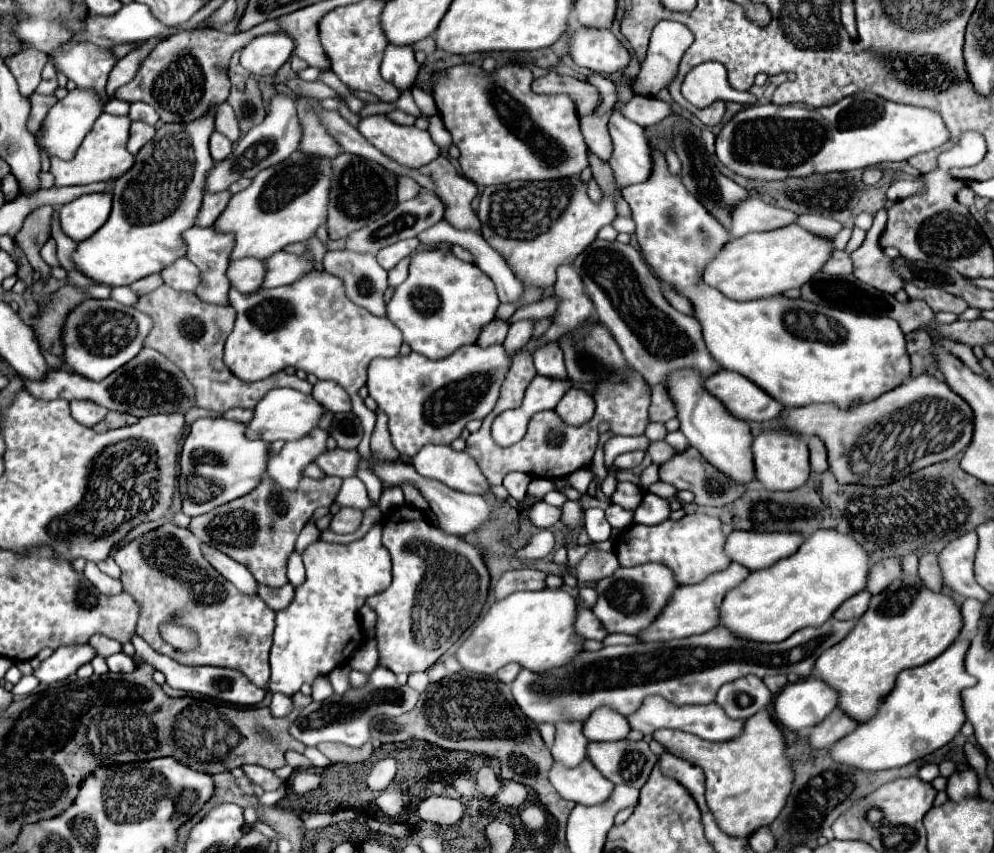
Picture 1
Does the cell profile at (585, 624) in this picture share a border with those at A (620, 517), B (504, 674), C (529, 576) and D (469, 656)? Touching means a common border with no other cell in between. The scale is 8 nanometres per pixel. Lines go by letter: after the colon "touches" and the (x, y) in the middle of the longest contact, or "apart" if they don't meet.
A: apart
B: apart
C: apart
D: touches (573, 622)

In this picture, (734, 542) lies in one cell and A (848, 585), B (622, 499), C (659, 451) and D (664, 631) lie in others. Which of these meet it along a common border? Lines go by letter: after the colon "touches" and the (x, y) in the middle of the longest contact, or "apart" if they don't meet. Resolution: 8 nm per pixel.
A: touches (780, 559)
B: apart
C: apart
D: touches (742, 565)

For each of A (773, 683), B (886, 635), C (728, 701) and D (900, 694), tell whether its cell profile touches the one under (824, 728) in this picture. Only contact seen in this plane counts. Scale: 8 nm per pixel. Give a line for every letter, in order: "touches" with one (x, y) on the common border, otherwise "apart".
A: apart
B: touches (846, 715)
C: apart
D: touches (843, 736)

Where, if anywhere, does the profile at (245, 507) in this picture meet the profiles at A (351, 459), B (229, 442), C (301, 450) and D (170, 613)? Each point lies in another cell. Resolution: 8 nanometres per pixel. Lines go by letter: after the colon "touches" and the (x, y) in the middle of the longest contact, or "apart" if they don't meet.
A: touches (334, 476)
B: touches (230, 501)
C: touches (280, 485)
D: touches (194, 534)

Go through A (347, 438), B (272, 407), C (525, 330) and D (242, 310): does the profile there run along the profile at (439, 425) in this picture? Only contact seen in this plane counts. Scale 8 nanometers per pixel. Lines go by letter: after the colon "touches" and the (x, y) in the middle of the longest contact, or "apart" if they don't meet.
A: apart
B: apart
C: touches (506, 349)
D: touches (375, 358)

